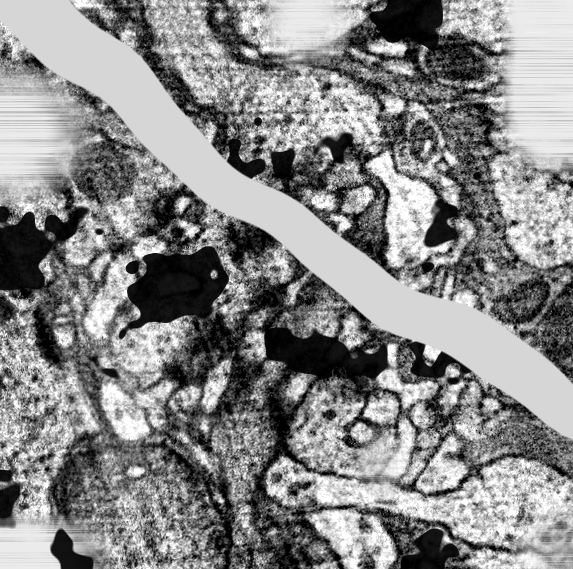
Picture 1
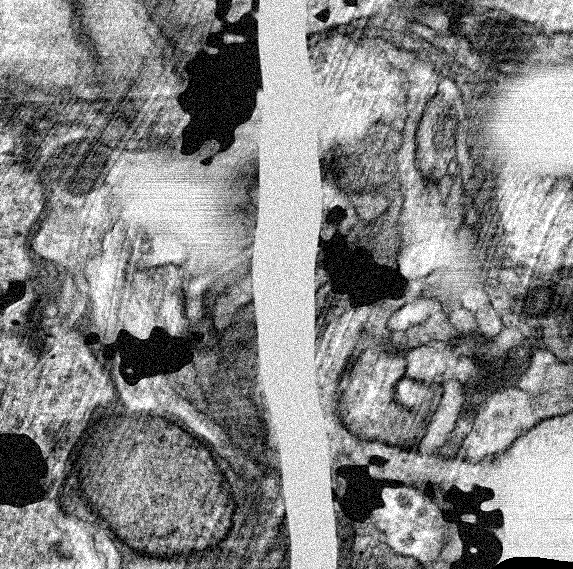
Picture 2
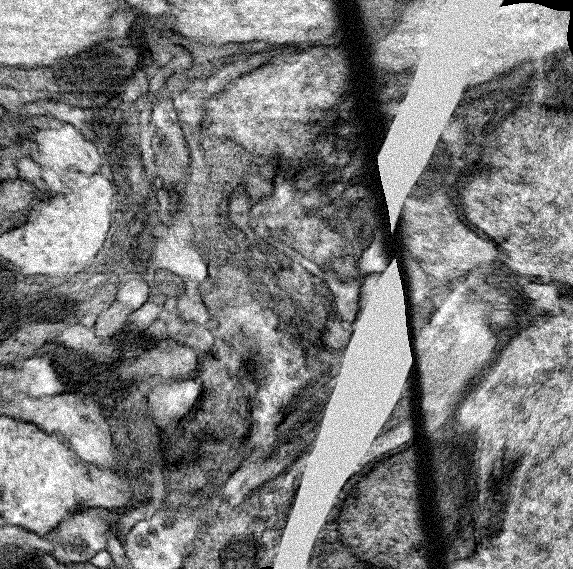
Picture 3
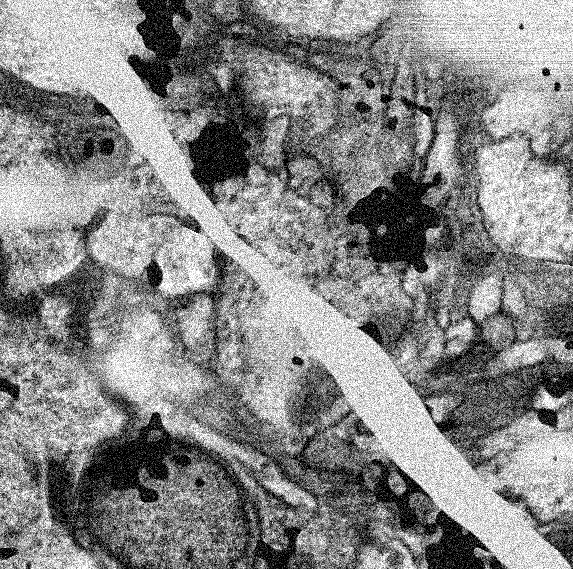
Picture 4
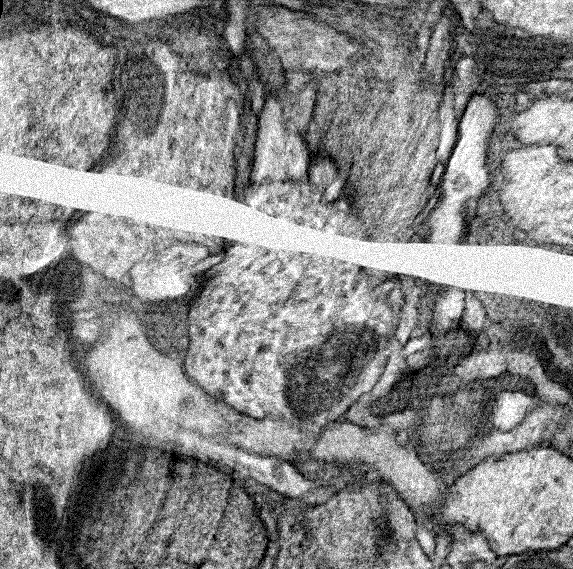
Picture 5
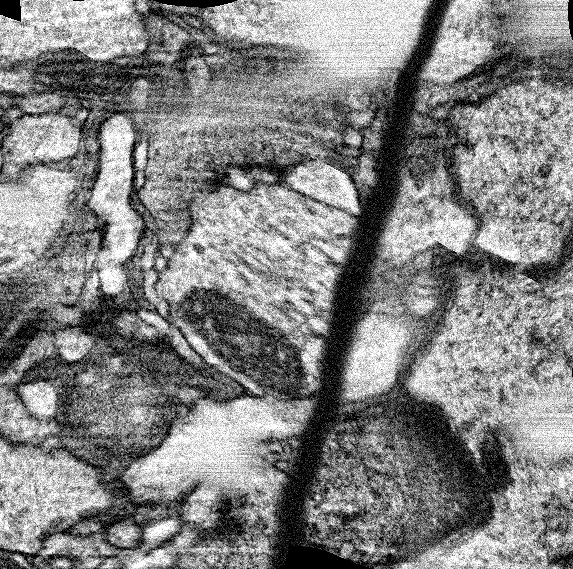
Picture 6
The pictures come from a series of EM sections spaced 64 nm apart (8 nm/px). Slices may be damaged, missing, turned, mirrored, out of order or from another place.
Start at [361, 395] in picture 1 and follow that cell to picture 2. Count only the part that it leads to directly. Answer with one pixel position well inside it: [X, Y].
[366, 403]

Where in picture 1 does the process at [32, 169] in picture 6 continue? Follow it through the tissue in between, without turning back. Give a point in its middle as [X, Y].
[550, 223]

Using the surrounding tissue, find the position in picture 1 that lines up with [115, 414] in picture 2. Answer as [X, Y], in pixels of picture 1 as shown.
[104, 447]

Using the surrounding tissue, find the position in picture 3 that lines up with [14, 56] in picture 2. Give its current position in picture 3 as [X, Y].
[525, 38]

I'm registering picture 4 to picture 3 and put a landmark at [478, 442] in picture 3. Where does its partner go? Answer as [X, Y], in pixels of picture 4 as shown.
[94, 447]

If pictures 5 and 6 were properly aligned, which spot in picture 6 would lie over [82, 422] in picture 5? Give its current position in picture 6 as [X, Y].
[435, 377]

